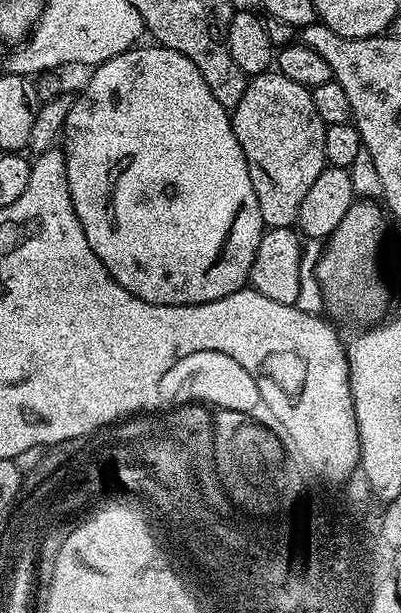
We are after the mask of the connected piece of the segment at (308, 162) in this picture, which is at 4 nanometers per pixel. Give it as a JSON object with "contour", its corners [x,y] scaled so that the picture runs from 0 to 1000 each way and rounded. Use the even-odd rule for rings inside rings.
{"contour":[[[691,116],[631,121],[613,134],[608,162],[599,162],[599,168],[579,179],[579,196],[584,219],[618,266],[618,285],[628,285],[628,305],[638,312],[638,331],[648,331],[656,369],[663,374],[741,369],[758,318],[768,318],[768,310],[778,299],[788,299],[798,279],[818,272],[808,253],[813,202],[778,170],[773,147],[748,135],[728,135],[728,129]]]}

